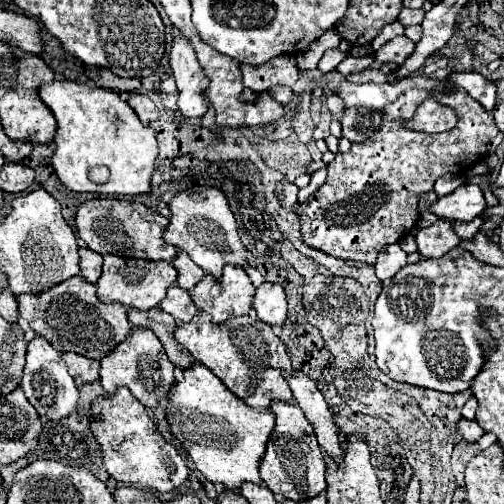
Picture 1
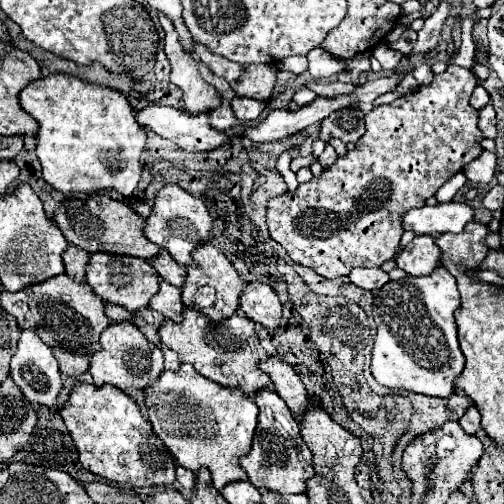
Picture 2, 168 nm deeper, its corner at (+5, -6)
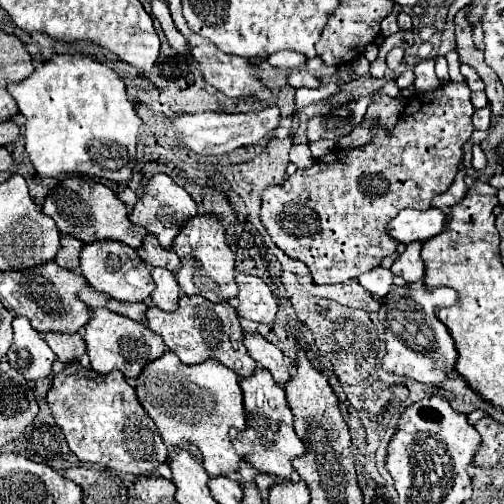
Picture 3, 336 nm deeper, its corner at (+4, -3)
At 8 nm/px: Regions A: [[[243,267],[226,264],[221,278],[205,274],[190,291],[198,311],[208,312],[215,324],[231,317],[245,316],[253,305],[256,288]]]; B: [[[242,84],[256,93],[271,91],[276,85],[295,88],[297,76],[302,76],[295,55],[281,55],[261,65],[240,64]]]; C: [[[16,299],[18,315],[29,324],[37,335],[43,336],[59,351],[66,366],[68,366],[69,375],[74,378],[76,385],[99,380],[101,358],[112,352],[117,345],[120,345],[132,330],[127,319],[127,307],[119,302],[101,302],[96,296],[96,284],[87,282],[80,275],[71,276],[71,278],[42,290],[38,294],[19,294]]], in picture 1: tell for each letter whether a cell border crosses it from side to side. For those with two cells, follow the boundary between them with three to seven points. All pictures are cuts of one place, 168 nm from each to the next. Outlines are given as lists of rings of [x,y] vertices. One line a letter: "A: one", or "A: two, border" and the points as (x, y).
A: one
B: one
C: two, border (61, 354), (64, 351), (74, 351), (99, 361)

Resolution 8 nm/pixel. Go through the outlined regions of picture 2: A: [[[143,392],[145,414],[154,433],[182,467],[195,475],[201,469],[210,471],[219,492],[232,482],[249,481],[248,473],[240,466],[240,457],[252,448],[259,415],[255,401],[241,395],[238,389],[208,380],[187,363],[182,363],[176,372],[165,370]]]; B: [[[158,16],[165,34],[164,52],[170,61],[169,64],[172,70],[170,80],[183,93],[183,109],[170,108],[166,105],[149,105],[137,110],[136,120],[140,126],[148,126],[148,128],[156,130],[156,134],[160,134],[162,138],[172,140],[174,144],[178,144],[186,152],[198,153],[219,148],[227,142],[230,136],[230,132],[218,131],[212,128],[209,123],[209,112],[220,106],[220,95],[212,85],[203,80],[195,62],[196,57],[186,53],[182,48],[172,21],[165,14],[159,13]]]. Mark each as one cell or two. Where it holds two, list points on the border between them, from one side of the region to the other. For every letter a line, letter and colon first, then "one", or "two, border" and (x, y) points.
A: one
B: two, border (182, 111), (195, 113), (208, 113)

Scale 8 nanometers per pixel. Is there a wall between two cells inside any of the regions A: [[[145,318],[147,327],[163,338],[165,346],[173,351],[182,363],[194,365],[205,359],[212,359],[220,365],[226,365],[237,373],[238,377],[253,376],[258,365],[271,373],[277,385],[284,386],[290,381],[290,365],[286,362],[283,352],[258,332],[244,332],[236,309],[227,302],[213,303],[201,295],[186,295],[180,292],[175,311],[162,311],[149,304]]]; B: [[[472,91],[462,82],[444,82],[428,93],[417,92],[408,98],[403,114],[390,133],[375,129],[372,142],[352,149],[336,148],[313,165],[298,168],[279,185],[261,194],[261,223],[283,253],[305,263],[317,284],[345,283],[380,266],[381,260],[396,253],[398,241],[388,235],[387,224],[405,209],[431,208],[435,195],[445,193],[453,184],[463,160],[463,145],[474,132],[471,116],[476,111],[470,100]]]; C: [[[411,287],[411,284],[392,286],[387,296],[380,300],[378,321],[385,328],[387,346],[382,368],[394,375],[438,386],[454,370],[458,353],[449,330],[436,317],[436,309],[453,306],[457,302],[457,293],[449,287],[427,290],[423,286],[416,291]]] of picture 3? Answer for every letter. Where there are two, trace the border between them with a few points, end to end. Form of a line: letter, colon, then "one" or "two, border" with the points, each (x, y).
A: two, border (244, 332), (242, 344), (246, 352), (257, 364)
B: one
C: one

